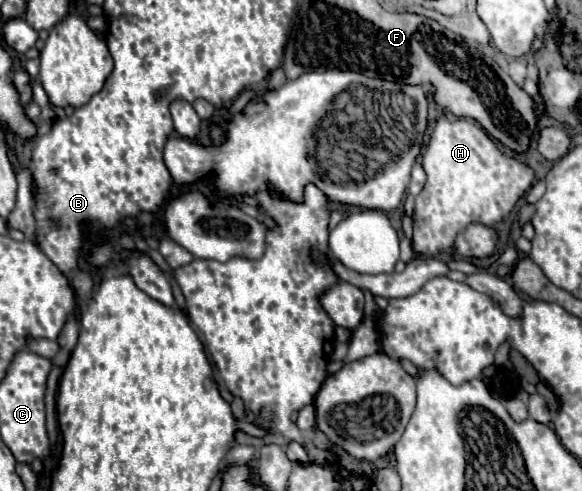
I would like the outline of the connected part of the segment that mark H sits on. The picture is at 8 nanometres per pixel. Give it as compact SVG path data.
M438 117L422 155L422 167L428 179L416 197L412 247L426 257L450 251L456 233L468 223L492 227L502 221L534 181L534 171L516 159L502 155L496 143L472 119Z

